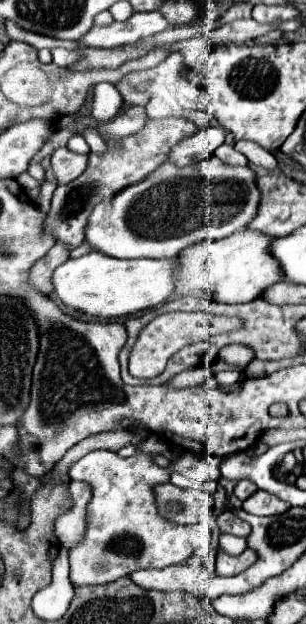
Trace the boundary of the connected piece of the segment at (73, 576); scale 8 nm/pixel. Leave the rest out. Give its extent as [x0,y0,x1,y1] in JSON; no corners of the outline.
[70,433,196,585]

